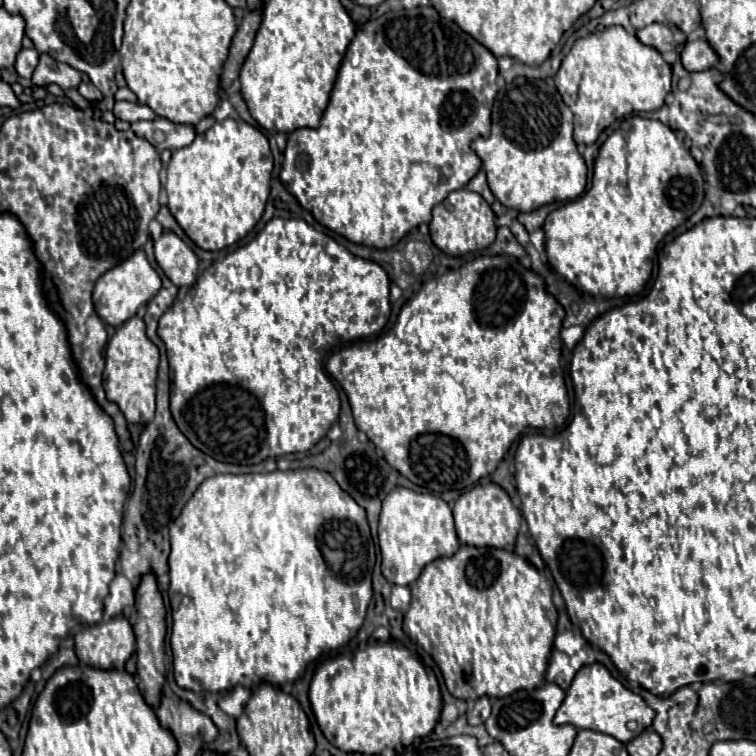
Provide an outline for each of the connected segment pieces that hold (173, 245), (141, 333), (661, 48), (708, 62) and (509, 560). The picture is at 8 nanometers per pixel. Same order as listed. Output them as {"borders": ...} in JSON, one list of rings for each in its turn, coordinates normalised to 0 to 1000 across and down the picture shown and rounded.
{"borders":[[[[220,304],[212,317],[204,320],[204,339],[233,378],[254,378],[259,373],[262,341],[230,307]]],[[[183,415],[167,423],[140,458],[138,516],[140,516],[140,524],[159,537],[169,558],[196,561],[204,553],[209,471],[212,471],[209,460],[196,450],[190,423]]],[[[860,32],[852,40],[844,40],[841,48],[844,48],[847,56],[868,63],[876,71],[894,63],[892,42],[889,42],[889,37],[884,32]]],[[[934,53],[910,56],[902,66],[902,85],[910,95],[931,95],[950,85],[950,71]]],[[[611,720],[606,725],[606,730],[595,738],[579,738],[574,743],[569,743],[558,759],[553,762],[550,770],[542,772],[545,780],[545,796],[540,810],[534,812],[534,836],[548,844],[579,878],[590,910],[601,923],[611,923],[611,926],[630,926],[635,921],[656,921],[664,923],[669,918],[677,918],[683,913],[706,913],[720,902],[720,889],[722,889],[722,876],[725,876],[725,865],[730,860],[730,849],[733,849],[733,839],[735,839],[737,807],[730,795],[730,775],[725,765],[706,751],[701,743],[696,743],[693,735],[685,735],[683,730],[672,730],[664,725],[630,725],[630,722],[619,722]]]]}

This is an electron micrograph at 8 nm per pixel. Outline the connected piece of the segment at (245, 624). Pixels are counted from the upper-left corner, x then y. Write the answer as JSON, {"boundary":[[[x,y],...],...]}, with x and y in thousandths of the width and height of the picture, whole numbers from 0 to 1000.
{"boundary":[[[421,619],[362,622],[354,627],[286,627],[272,632],[241,672],[225,696],[225,802],[228,802],[228,865],[233,905],[257,915],[302,915],[312,905],[336,913],[344,902],[370,907],[402,892],[405,881],[426,865],[434,865],[466,847],[484,815],[492,794],[492,754],[497,746],[495,717],[484,688],[484,675],[458,653],[439,627]]]}

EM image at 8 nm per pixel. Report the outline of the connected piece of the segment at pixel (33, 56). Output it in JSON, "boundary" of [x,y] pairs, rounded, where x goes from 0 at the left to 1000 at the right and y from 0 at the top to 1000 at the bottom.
{"boundary":[[[29,66],[26,71],[24,71],[24,77],[21,77],[21,95],[29,101],[29,103],[42,103],[42,98],[45,98],[45,90],[48,90],[48,85],[50,85],[50,66]]]}

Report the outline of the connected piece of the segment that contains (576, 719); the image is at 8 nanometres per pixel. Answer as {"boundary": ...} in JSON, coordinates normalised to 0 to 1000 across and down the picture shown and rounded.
{"boundary":[[[780,878],[765,886],[754,913],[749,913],[749,923],[735,942],[735,958],[757,958],[762,963],[791,966],[796,971],[812,974],[820,981],[833,981],[841,968],[831,966],[831,955],[844,955],[847,963],[860,963],[865,950],[865,939],[836,913],[825,910],[796,878]]]}

